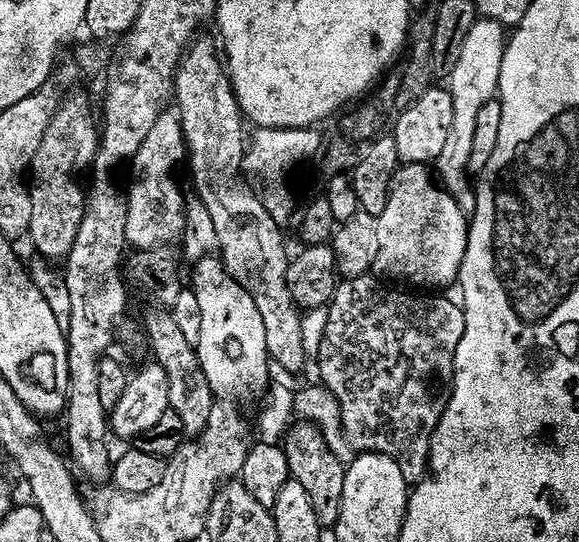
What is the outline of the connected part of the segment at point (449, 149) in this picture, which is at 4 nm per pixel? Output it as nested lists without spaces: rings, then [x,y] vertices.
[[[481,17],[475,19],[472,29],[468,29],[468,37],[464,37],[460,58],[448,76],[448,90],[452,97],[452,129],[448,129],[448,137],[444,140],[440,157],[436,160],[439,175],[437,178],[468,217],[474,213],[475,188],[472,186],[472,179],[471,183],[469,179],[471,176],[468,174],[468,157],[472,154],[472,141],[475,140],[476,117],[479,116],[484,101],[495,98],[498,94],[500,61],[504,61],[507,38],[508,31],[503,24]]]

